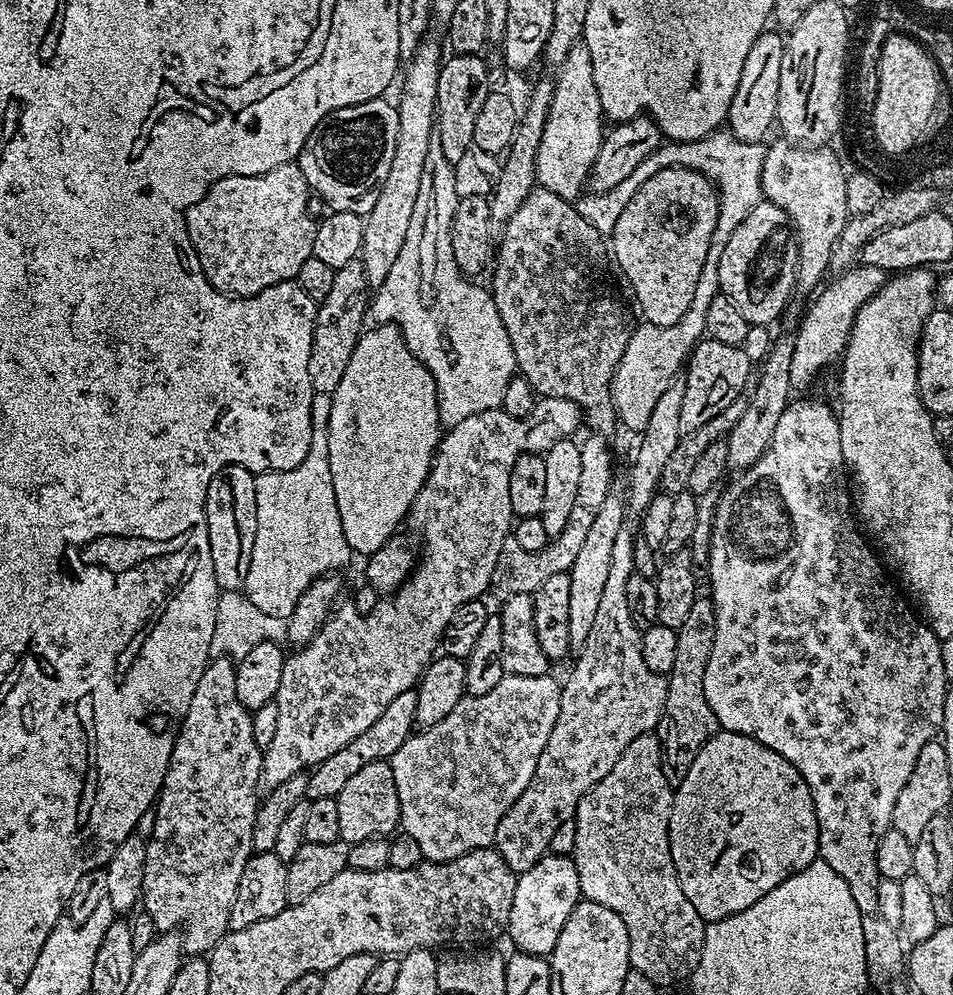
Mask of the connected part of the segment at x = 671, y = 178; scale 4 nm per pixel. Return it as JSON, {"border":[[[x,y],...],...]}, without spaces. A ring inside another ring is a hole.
{"border":[[[688,168],[661,170],[627,203],[610,235],[614,264],[624,271],[645,321],[674,326],[690,310],[711,234],[718,223],[720,193],[702,173]]]}

